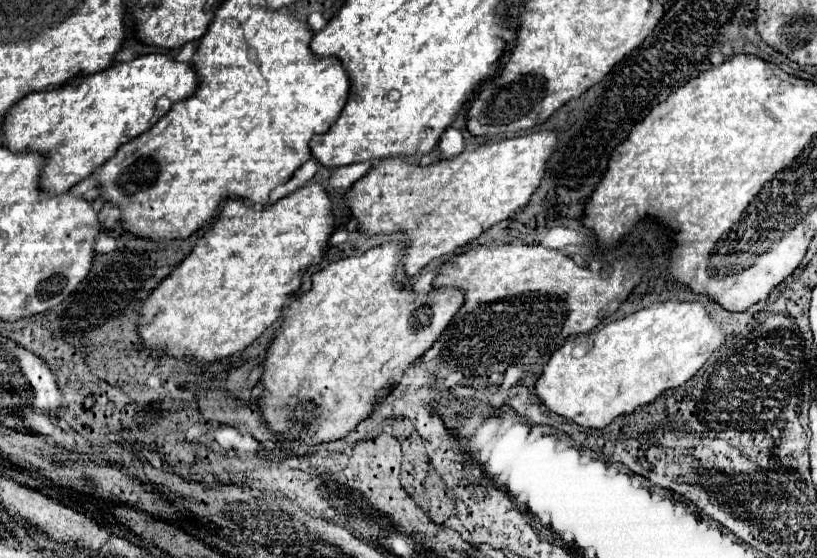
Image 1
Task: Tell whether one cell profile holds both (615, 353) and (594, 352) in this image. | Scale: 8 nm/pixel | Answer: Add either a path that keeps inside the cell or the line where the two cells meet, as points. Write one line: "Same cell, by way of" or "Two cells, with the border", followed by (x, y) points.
Same cell, by way of (604, 350)

